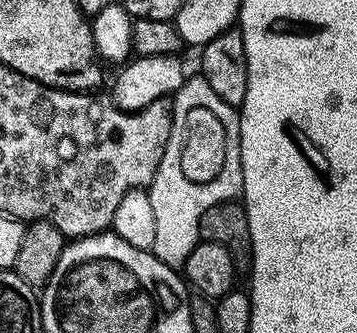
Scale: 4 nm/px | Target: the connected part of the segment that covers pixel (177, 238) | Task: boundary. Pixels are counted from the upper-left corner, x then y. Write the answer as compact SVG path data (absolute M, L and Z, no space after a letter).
M158 170L149 190L153 215L157 219L157 243L153 250L155 257L161 259L161 263L165 263L170 269L182 270L195 248L201 244L199 235L201 219L213 207L234 202L242 191L243 179L239 175L235 175L231 185L225 186L223 192L214 198L212 192L200 192L194 186L187 185L187 181L183 181L183 173L162 173Z

